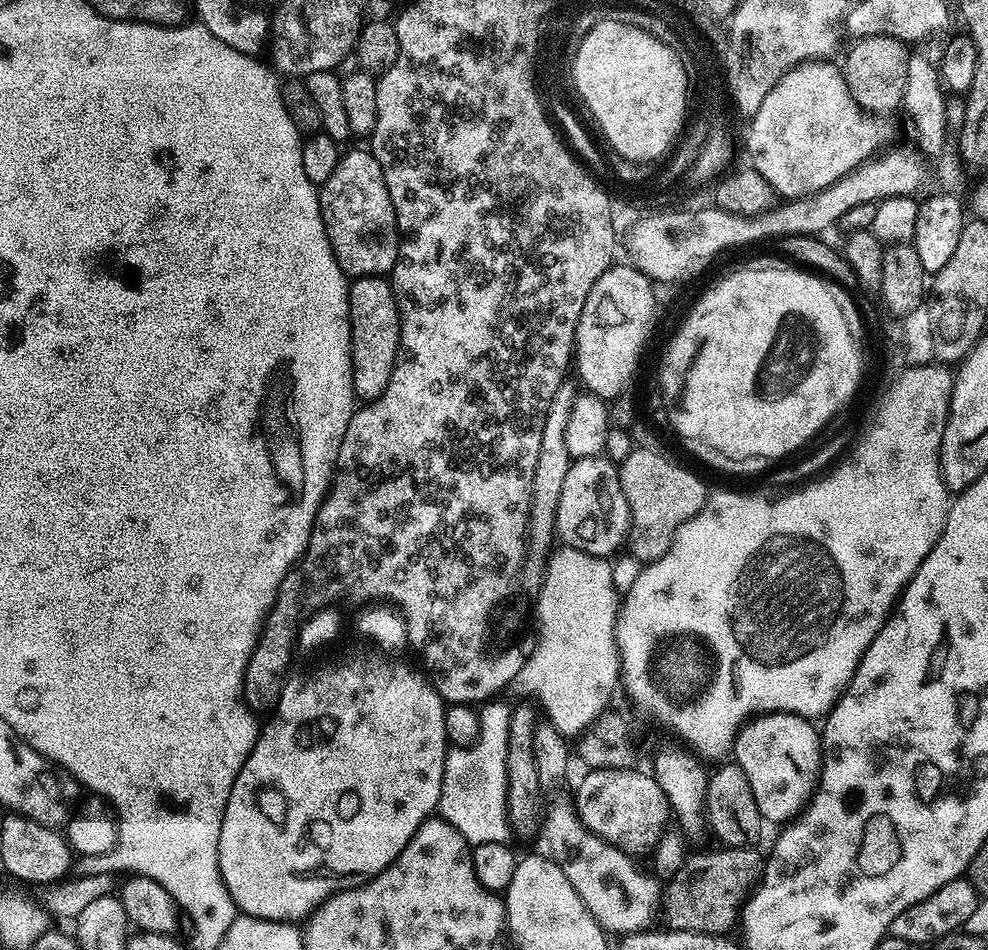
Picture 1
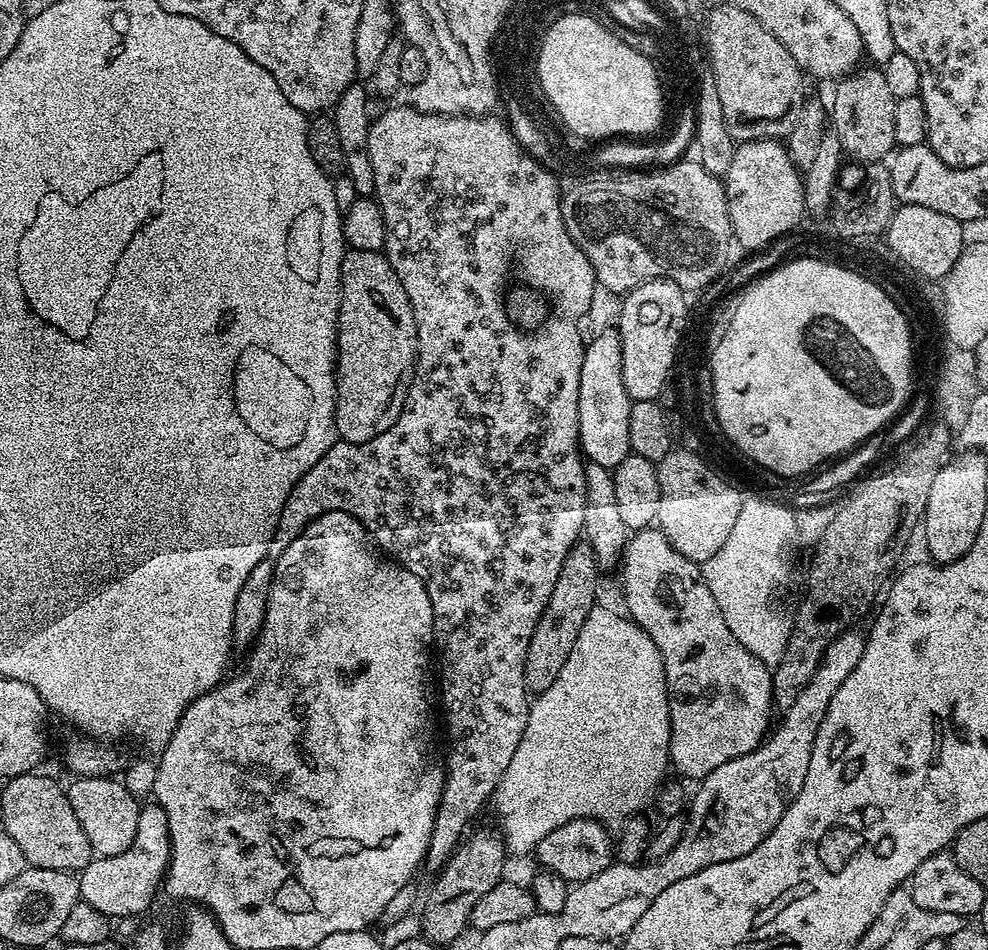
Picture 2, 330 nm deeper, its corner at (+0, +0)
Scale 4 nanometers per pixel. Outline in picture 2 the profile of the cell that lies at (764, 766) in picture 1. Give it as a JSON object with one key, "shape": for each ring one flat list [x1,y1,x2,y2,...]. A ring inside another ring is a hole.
{"shape":[[659,527,639,529,629,539,624,548,623,568,627,615,658,646,666,670,670,706,668,759,671,767,681,772,677,772,681,777,699,782,710,770,718,770,722,762,750,754,764,743,773,723,772,672,769,665,738,642,730,621,722,614,717,593,704,580,701,565,674,550]]}

